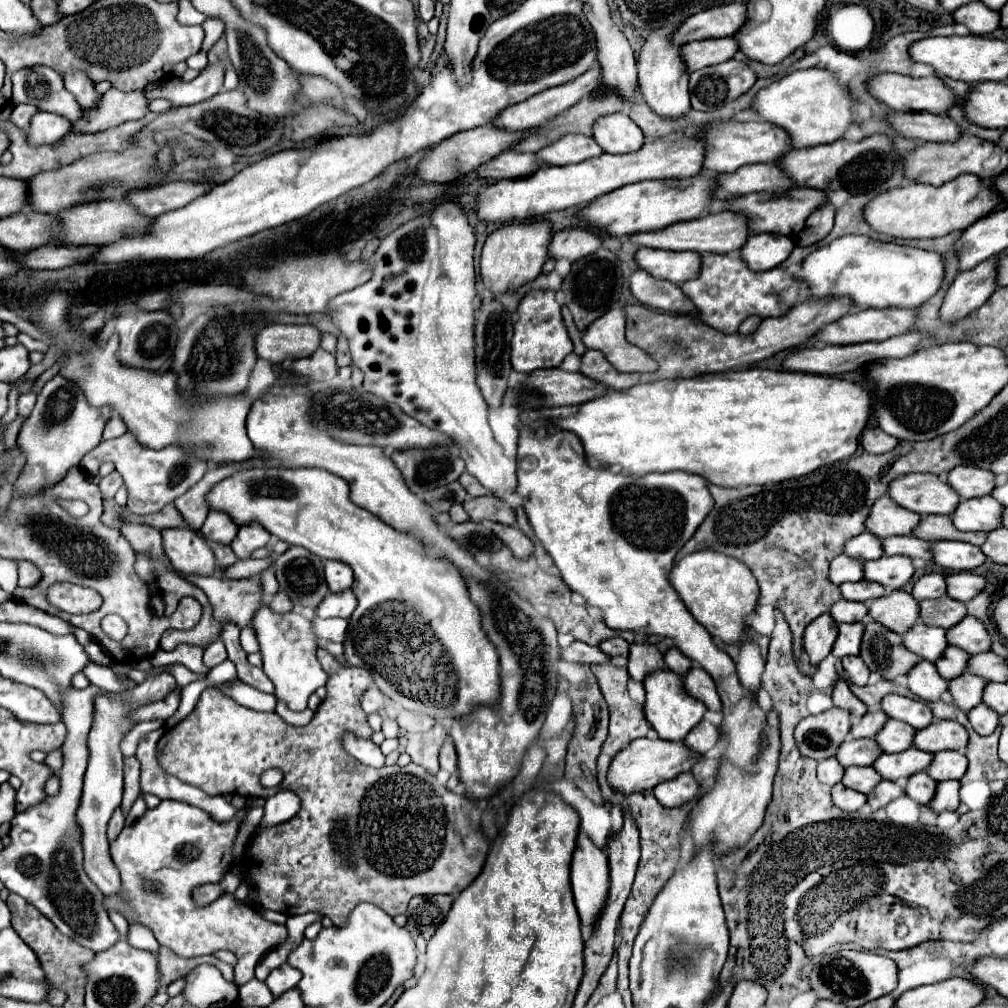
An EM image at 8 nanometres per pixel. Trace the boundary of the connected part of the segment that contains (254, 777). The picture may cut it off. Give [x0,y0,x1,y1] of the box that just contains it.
[159,648,489,926]

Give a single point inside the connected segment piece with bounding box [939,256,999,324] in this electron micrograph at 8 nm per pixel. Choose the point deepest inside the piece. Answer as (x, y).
(970, 289)

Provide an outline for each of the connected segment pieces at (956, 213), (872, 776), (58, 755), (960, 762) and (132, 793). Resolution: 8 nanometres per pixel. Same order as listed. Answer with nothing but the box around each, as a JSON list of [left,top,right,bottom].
[[863,174,1001,238],[841,766,881,794],[44,749,63,773],[927,750,967,782],[121,758,141,814]]

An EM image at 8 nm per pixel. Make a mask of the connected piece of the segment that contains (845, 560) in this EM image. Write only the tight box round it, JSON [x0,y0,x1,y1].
[829,554,863,586]

